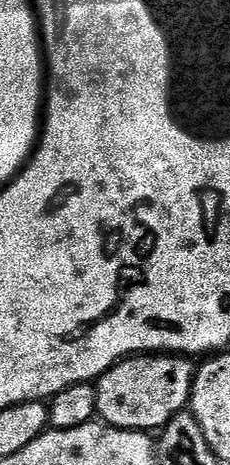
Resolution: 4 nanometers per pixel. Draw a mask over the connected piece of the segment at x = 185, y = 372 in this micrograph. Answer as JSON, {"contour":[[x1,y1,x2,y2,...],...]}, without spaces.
{"contour":[[137,354,120,360,95,381,96,415,110,428,155,433,189,407,193,375,193,361,179,354]]}

